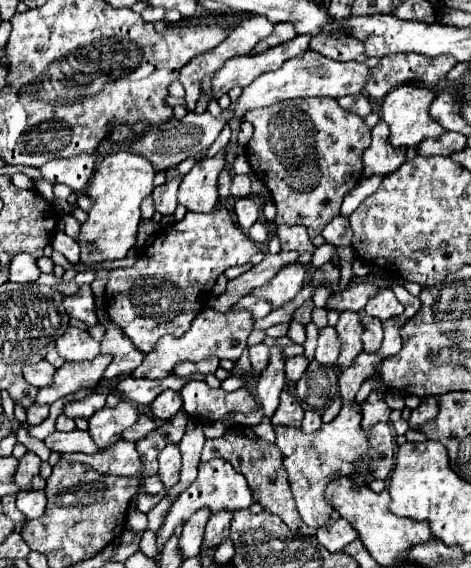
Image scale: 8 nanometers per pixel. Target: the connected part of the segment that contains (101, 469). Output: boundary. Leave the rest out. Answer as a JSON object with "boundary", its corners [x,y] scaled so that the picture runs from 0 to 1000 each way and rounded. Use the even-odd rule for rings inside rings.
{"boundary":[[[251,776],[225,790],[217,790],[217,798],[204,801],[178,801],[178,798],[132,798],[132,808],[149,812],[149,815],[178,815],[187,822],[195,822],[208,833],[225,833],[225,836],[259,836],[259,840],[276,840],[276,843],[293,843],[297,850],[306,847],[301,840],[301,815],[293,805],[293,794],[285,787],[285,780],[272,776]]]}

